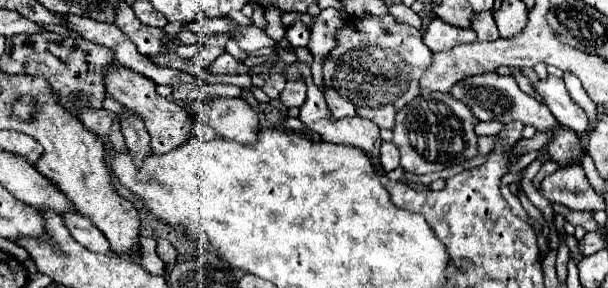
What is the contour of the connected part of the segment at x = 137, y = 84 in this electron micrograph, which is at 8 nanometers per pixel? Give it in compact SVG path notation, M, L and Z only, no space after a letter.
M111 64L107 66L105 72L105 90L109 96L113 96L117 102L121 102L125 108L135 110L135 114L139 114L145 122L147 132L151 134L151 150L153 154L165 154L169 150L173 150L175 146L181 146L187 138L193 136L193 120L189 118L189 114L177 106L173 100L167 100L163 96L159 96L155 92L155 82L149 80L143 74L137 74L125 66L119 64Z

